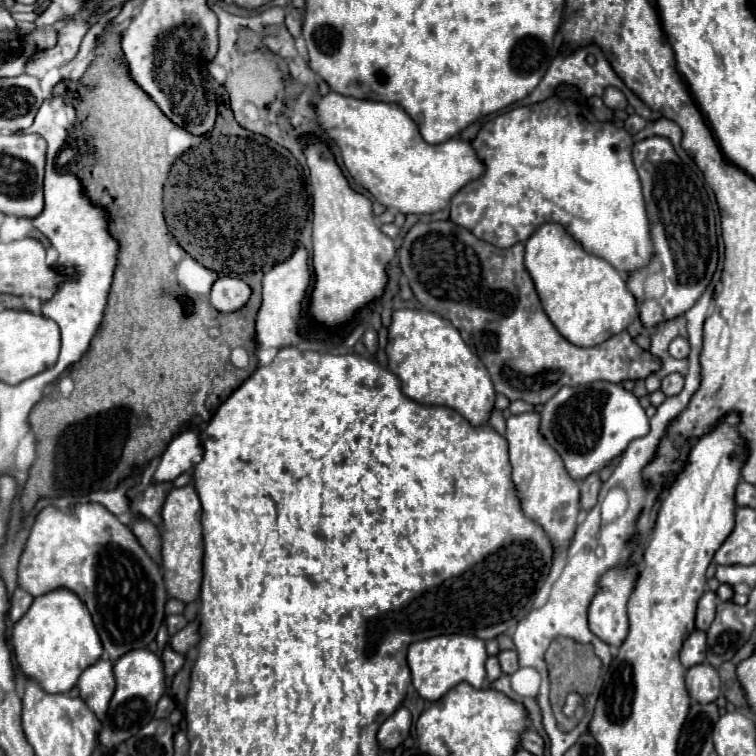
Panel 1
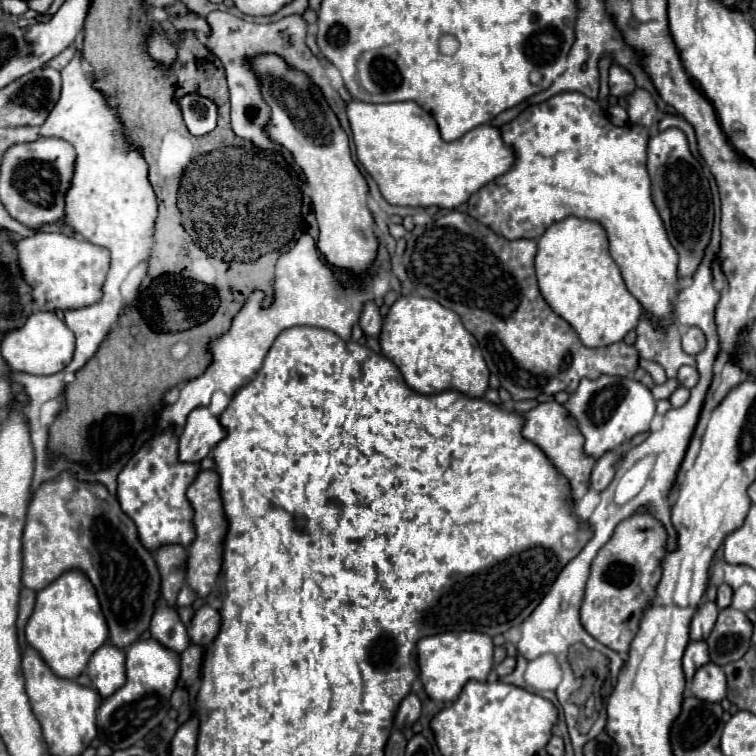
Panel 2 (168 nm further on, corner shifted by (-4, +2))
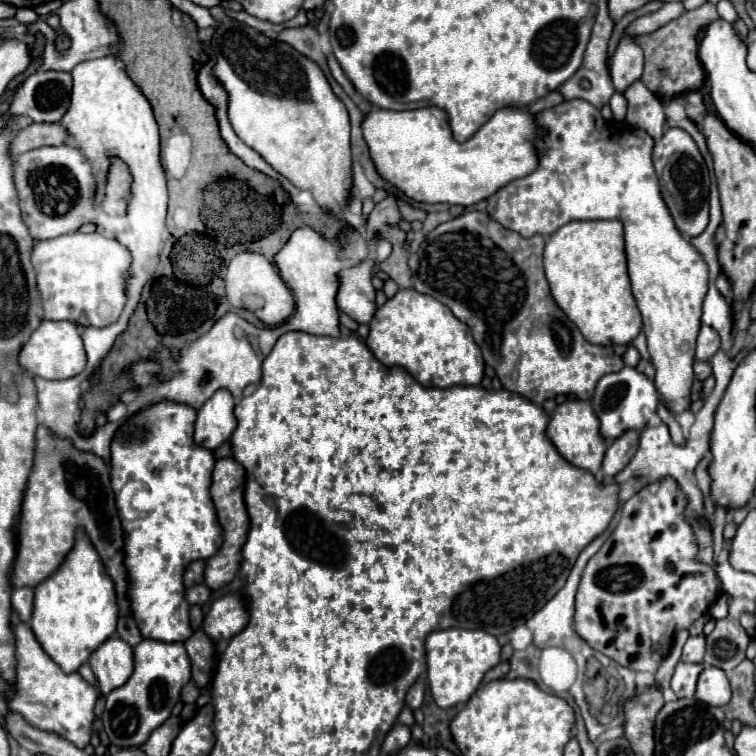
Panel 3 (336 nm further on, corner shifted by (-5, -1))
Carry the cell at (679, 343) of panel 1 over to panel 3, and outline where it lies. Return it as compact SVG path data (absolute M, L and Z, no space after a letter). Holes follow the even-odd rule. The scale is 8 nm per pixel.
M703 324L699 330L699 336L697 336L695 358L707 362L717 350L719 350L719 334L713 328L707 328L707 324Z

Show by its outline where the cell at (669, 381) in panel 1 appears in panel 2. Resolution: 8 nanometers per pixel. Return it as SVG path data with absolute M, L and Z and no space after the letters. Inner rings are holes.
M684 365L684 367L680 367L680 371L678 371L678 379L680 379L680 385L682 385L682 387L692 389L692 387L698 383L698 369Z

